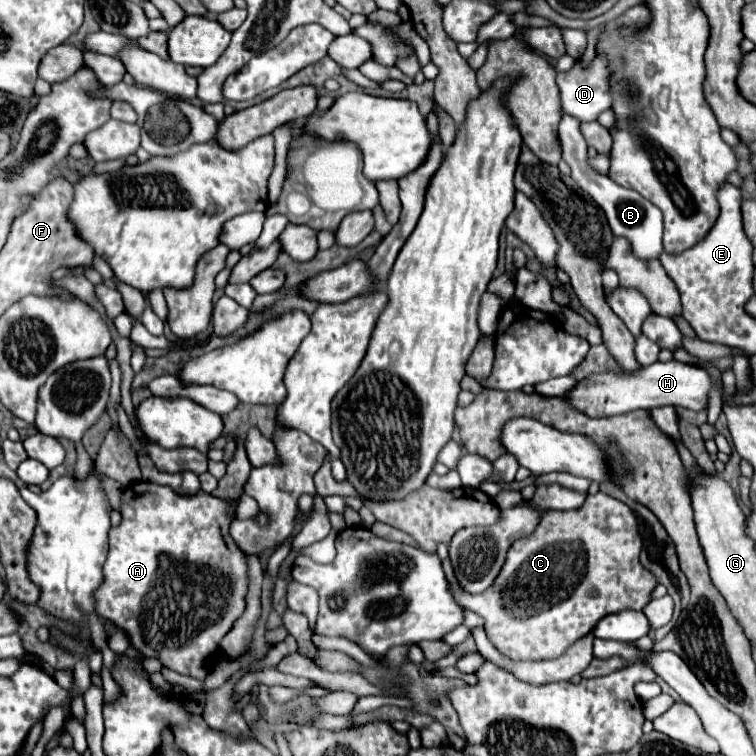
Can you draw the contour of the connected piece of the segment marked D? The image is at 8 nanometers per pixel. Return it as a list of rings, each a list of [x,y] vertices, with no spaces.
[[[596,55],[588,69],[576,63],[570,71],[558,73],[556,83],[560,87],[562,109],[574,115],[578,121],[596,121],[596,117],[610,109],[608,95],[608,71],[604,55]]]

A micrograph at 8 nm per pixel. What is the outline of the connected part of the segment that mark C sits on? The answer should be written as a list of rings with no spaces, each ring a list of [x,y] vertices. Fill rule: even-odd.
[[[604,493],[588,495],[584,505],[574,511],[550,511],[540,519],[538,529],[510,545],[506,563],[494,583],[480,595],[462,597],[460,605],[484,619],[484,629],[492,645],[512,661],[542,661],[560,657],[568,645],[588,635],[596,623],[624,609],[642,609],[650,601],[656,577],[638,561],[642,537],[634,511]]]

